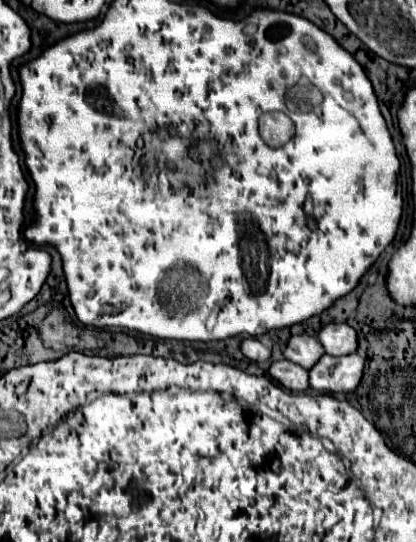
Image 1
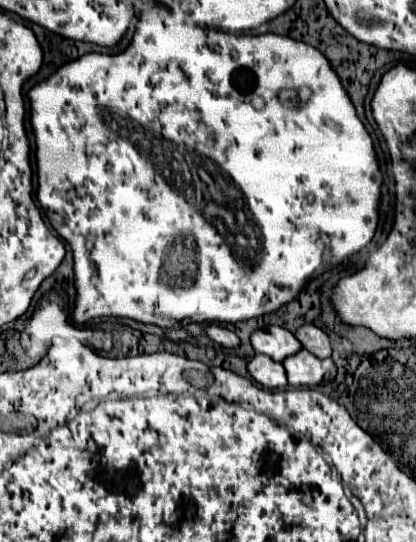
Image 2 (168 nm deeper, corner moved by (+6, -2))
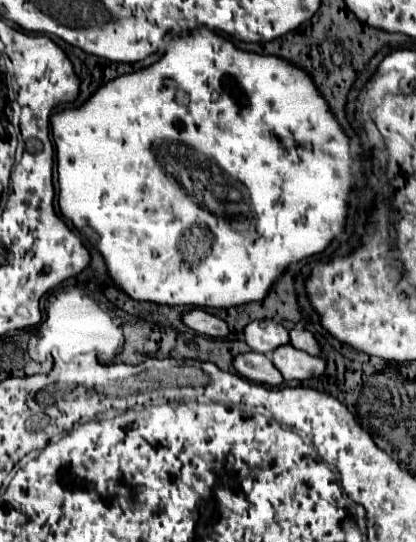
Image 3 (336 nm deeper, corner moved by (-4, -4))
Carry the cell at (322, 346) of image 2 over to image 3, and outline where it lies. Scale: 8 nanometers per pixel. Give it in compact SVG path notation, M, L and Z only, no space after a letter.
M290 330L290 344L294 348L300 348L300 350L312 354L312 356L322 354L322 346L310 330Z

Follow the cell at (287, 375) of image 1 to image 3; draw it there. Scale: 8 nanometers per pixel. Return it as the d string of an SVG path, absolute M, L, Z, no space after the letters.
M246 352L246 354L236 356L234 368L240 376L254 380L254 382L260 382L260 384L280 386L284 382L278 368L274 368L274 362L268 356L258 354L258 352Z

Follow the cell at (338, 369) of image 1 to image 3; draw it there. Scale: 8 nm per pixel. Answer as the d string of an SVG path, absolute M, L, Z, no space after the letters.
M282 346L272 352L272 362L282 372L284 380L310 380L320 378L326 372L326 360L320 356L310 356L308 352L300 352L294 346Z

